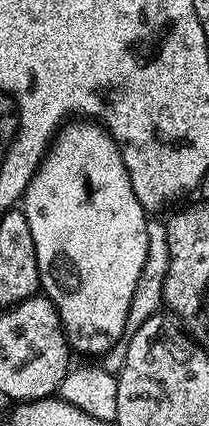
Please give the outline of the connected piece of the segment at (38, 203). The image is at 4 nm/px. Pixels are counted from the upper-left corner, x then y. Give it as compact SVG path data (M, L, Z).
M68 122L60 127L58 135L51 140L43 162L23 194L21 210L29 221L29 233L33 233L42 294L57 309L68 347L78 354L80 351L83 355L102 357L120 346L129 331L129 305L133 305L133 293L149 253L149 215L141 201L137 201L115 138L98 122L79 122L83 123Z

